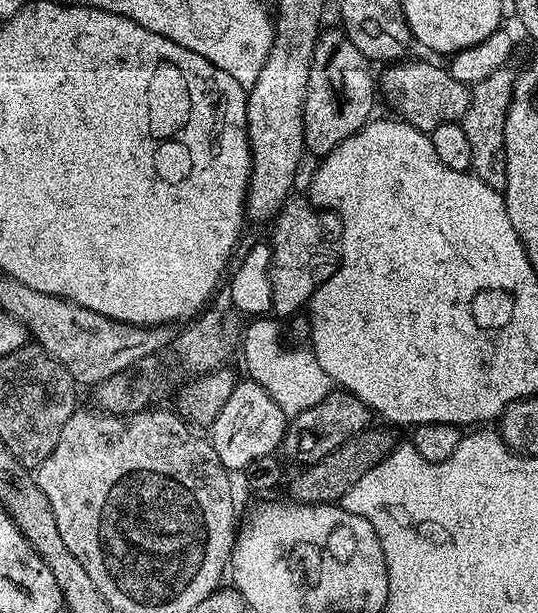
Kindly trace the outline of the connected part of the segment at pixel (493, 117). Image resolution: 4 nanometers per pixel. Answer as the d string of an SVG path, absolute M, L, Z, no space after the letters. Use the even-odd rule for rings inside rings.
M509 67L496 69L478 84L473 85L468 110L460 121L464 134L468 134L468 143L472 145L472 171L492 190L506 191L506 151L504 150L504 122L510 109L510 99L514 93L513 71Z

